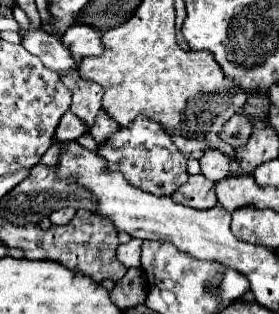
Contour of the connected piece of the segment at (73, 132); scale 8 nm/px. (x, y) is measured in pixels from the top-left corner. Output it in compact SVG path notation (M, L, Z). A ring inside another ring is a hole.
M66 112L60 118L60 124L54 132L54 138L56 140L76 140L82 134L86 134L86 126L82 126L82 122L78 122L78 118L74 118L74 114Z

